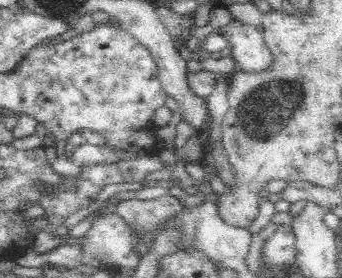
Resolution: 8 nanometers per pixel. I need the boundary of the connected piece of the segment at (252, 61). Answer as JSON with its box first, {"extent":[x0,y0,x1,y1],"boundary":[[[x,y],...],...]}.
{"extent":[221,19,275,75],"boundary":[[[233,19],[223,31],[226,32],[221,35],[232,45],[232,57],[240,71],[252,75],[265,75],[267,71],[273,71],[275,56],[255,27],[237,23]]]}

